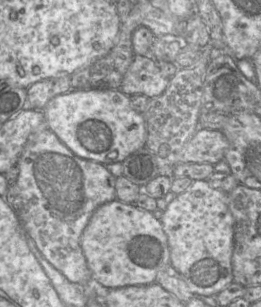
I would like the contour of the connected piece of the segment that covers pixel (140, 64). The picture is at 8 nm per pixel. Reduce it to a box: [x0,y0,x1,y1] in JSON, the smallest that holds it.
[119,55,170,99]

